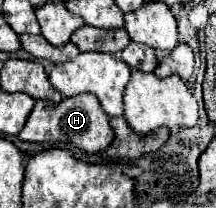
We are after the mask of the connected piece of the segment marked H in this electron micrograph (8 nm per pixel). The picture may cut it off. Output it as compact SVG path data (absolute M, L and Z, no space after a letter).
M90 92L62 100L60 104L48 100L36 100L26 126L18 134L20 140L28 142L72 142L86 152L102 152L114 140L114 130L110 128L110 118L102 110L98 98Z

